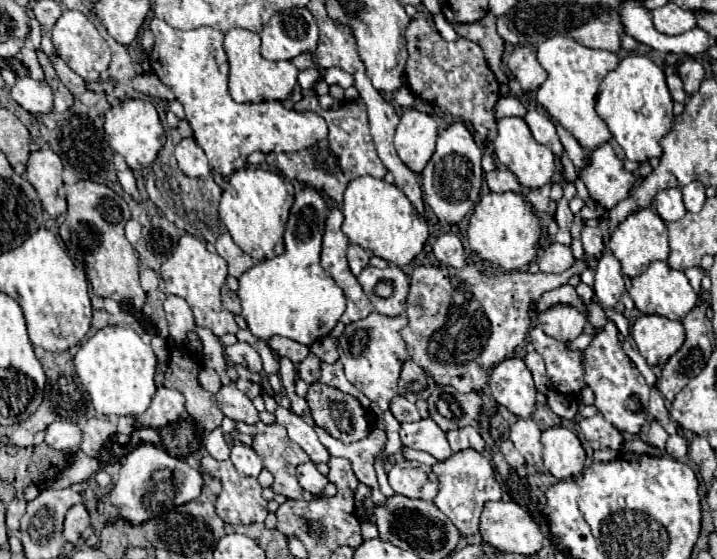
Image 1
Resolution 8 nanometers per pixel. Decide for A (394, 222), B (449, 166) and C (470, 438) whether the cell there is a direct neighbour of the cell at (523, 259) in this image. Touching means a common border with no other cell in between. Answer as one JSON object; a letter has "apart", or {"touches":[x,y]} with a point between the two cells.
{"A":"apart","B":{"touches":[476,203]},"C":"apart"}

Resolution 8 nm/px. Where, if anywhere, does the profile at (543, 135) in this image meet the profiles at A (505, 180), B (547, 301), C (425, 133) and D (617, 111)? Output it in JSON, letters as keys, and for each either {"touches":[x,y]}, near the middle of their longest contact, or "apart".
{"A":"apart","B":"apart","C":"apart","D":"apart"}

